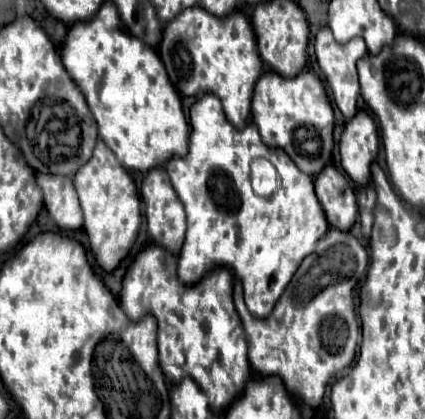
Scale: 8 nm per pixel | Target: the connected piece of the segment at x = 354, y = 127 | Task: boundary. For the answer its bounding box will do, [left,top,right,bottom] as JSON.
[339,111,379,187]

